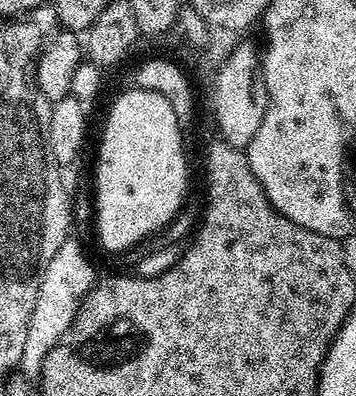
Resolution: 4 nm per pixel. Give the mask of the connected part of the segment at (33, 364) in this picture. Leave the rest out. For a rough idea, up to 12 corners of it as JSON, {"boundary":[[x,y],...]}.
{"boundary":[[81,242],[44,270],[21,371],[41,373],[96,283]]}

